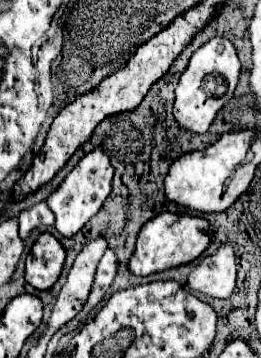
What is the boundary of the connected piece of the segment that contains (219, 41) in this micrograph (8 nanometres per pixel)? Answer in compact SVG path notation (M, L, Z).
M213 37L201 49L197 49L189 59L189 65L183 71L179 85L175 89L177 97L175 97L173 115L179 127L189 129L193 133L205 133L211 127L219 109L233 97L239 81L239 73L241 73L241 63L237 57L237 49L229 39Z

